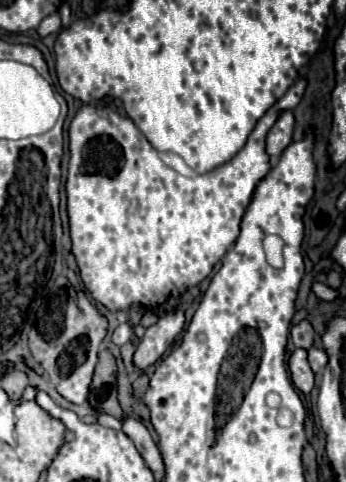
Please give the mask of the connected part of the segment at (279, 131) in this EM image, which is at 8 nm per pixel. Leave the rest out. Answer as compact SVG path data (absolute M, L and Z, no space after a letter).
M283 111L277 123L267 133L267 155L279 157L289 147L291 135L293 135L293 115L291 111Z

